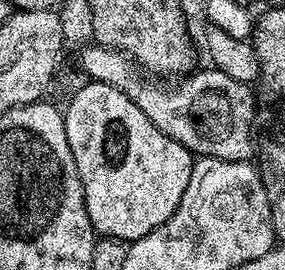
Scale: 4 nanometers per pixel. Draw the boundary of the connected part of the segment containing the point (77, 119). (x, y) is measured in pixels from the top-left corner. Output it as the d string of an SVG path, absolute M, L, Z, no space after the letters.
M101 81L84 83L63 114L66 139L82 179L86 211L93 230L101 237L117 237L120 241L131 243L162 227L162 223L174 215L186 191L186 183L190 183L194 154L182 147L182 143L170 139L170 135L162 135L162 131L158 131L158 127L154 127L154 123L150 123L135 103L122 95L122 91Z

